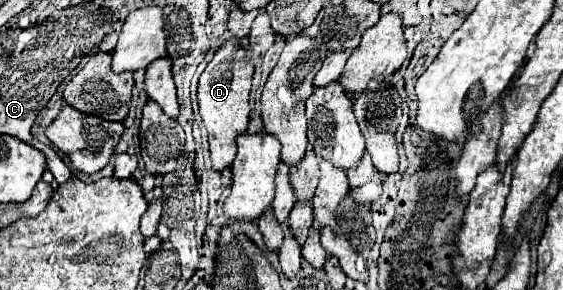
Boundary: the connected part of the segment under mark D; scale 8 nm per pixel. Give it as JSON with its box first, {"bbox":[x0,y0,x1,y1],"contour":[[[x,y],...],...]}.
{"bbox":[197,39,255,171],"contour":[[[229,39],[219,45],[215,57],[199,77],[199,91],[197,91],[199,111],[209,133],[211,161],[215,171],[223,171],[225,167],[231,165],[237,153],[235,139],[239,133],[247,129],[247,123],[249,123],[249,91],[251,91],[255,65],[245,55],[247,51],[239,45],[239,41]]]}

